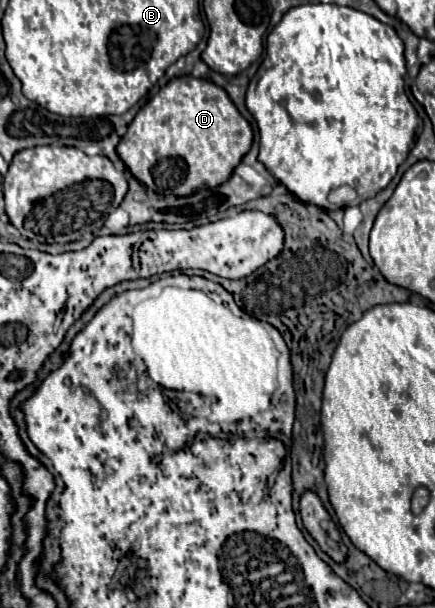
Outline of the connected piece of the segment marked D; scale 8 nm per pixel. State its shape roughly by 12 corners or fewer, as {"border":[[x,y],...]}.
{"border":[[183,75],[117,153],[151,191],[229,181],[253,129],[223,87]]}

